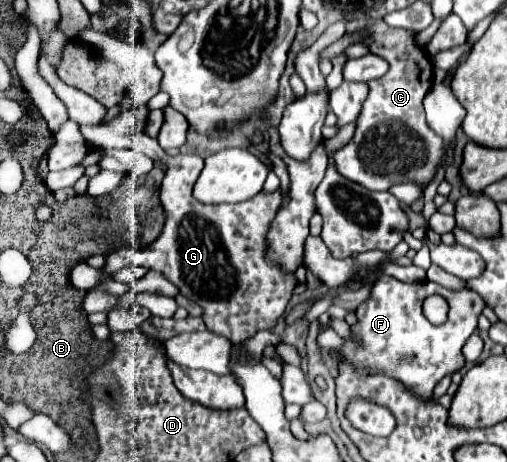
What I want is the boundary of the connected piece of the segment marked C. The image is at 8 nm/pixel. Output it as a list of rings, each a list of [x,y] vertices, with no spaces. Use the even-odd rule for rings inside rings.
[[[384,22],[366,26],[370,38],[364,40],[370,52],[384,56],[390,70],[372,82],[370,92],[358,116],[354,138],[336,152],[336,170],[340,176],[354,180],[368,190],[388,190],[398,182],[430,182],[434,168],[442,156],[442,138],[430,130],[424,118],[422,100],[432,86],[432,64],[424,56],[424,50],[416,44],[416,34],[402,28],[390,28]],[[366,142],[366,158],[364,158]]]

